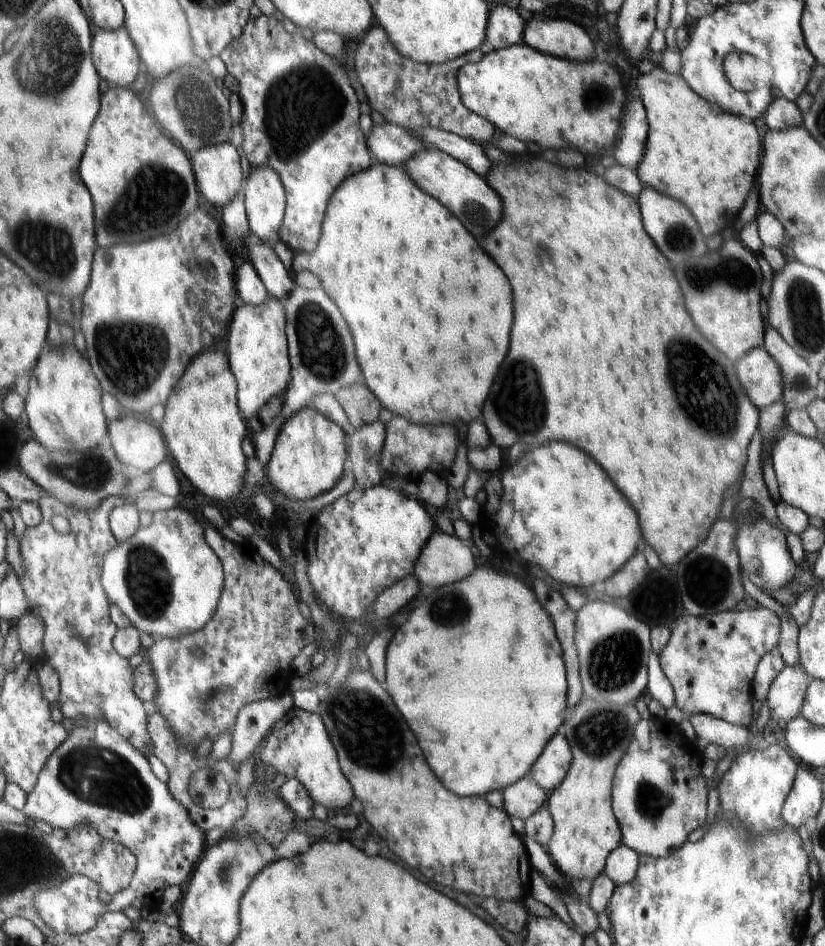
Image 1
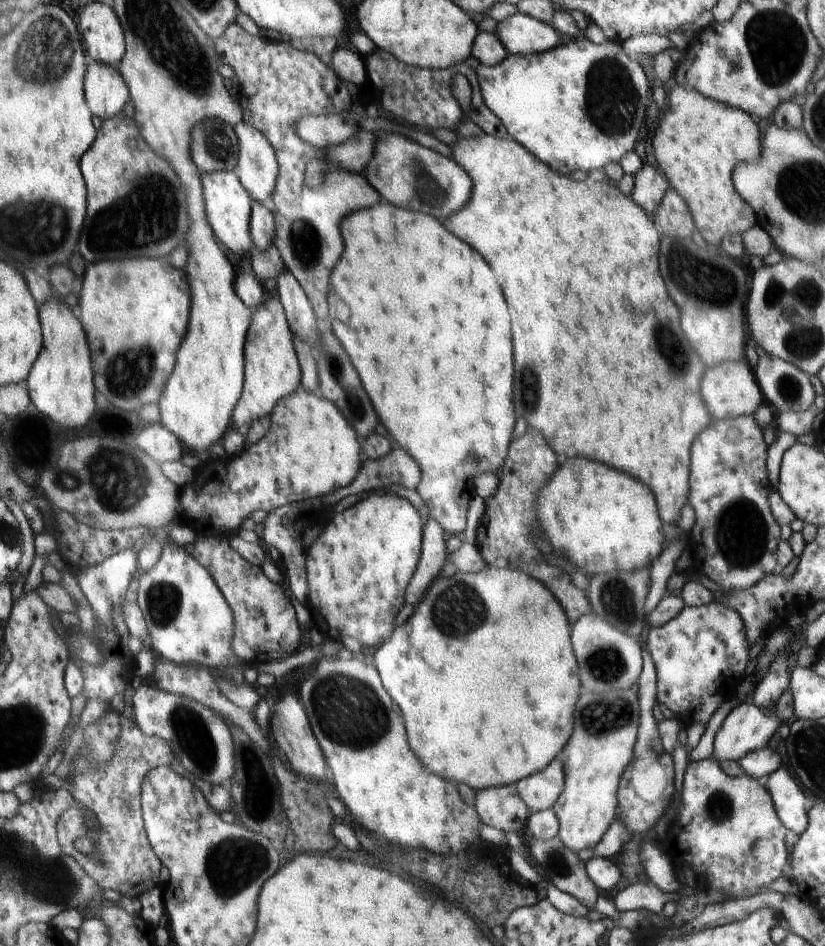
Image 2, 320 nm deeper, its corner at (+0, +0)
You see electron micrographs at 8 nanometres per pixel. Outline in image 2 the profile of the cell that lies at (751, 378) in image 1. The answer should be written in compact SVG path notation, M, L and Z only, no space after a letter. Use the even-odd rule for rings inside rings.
M748 361L722 362L717 366L706 369L706 374L700 384L700 394L704 402L708 404L708 412L713 420L728 418L740 418L742 416L753 416L754 412L766 403L764 394L758 386L754 370Z

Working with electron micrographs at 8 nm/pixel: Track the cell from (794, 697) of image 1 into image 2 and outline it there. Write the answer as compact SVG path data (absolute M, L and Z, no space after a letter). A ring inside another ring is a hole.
M749 699L744 704L739 705L726 716L724 723L720 726L716 737L714 738L713 757L720 760L734 760L740 762L742 756L760 750L769 745L770 738L779 730L782 723L776 710L772 712L762 712L754 702Z

